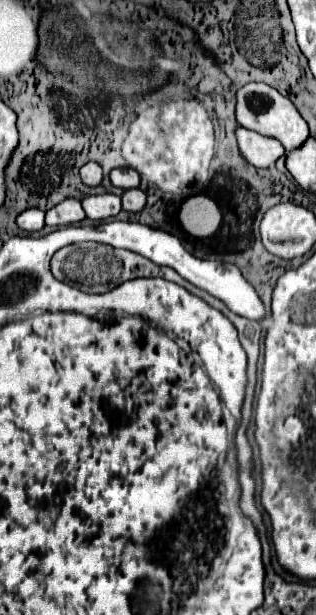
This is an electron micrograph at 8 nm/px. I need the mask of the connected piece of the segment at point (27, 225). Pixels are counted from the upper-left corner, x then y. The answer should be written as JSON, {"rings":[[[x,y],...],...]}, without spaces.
{"rings":[[[27,208],[25,212],[21,212],[21,216],[17,216],[17,226],[25,232],[39,232],[45,226],[45,212],[39,208]]]}

